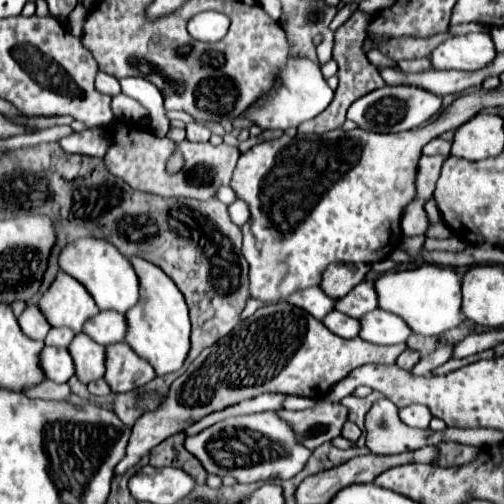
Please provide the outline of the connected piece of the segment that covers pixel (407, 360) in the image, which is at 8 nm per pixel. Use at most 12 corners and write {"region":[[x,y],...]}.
{"region":[[409,348],[397,358],[397,366],[409,372],[419,362],[419,352]]}

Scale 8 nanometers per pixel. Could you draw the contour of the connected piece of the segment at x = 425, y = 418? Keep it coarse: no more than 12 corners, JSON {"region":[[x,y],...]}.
{"region":[[405,406],[399,418],[411,428],[429,428],[427,406]]}

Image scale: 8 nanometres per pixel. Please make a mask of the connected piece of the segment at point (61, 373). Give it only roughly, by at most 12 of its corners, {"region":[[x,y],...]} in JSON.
{"region":[[43,350],[43,366],[53,382],[69,382],[75,364],[69,350]]}

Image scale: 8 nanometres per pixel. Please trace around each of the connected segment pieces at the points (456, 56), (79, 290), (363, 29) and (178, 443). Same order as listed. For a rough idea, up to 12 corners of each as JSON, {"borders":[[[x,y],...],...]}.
{"borders":[[[489,32],[441,42],[437,70],[479,70],[495,58]],[[65,272],[39,308],[51,326],[75,334],[99,314],[85,286]],[[357,10],[335,32],[333,102],[297,130],[331,132],[347,108],[385,86],[363,42],[371,16]],[[185,432],[151,450],[153,468],[181,468],[203,486],[207,472],[187,452]]]}

